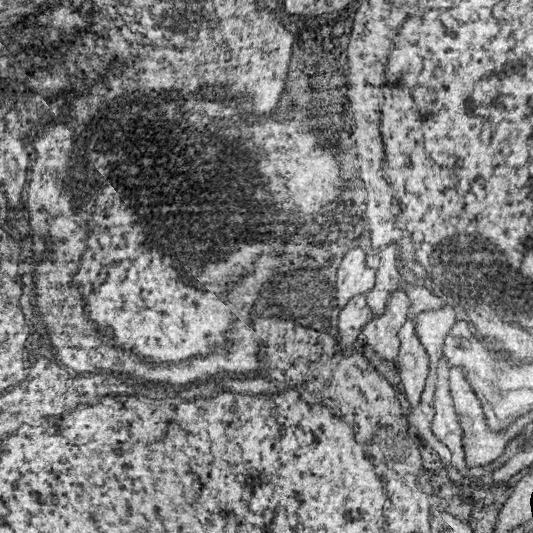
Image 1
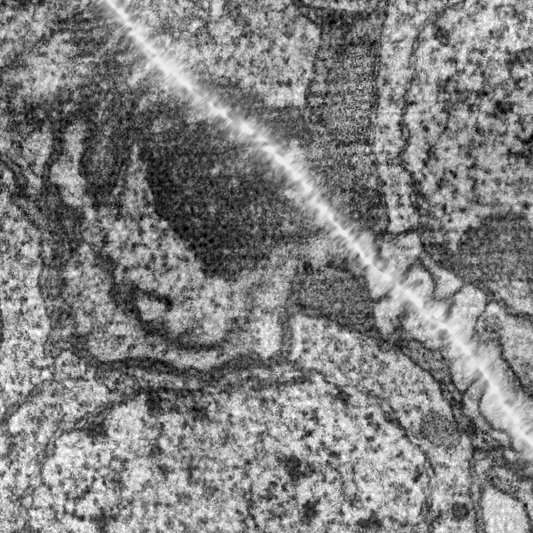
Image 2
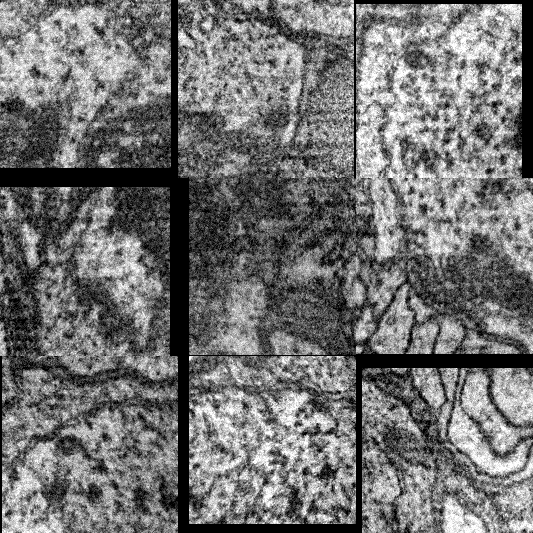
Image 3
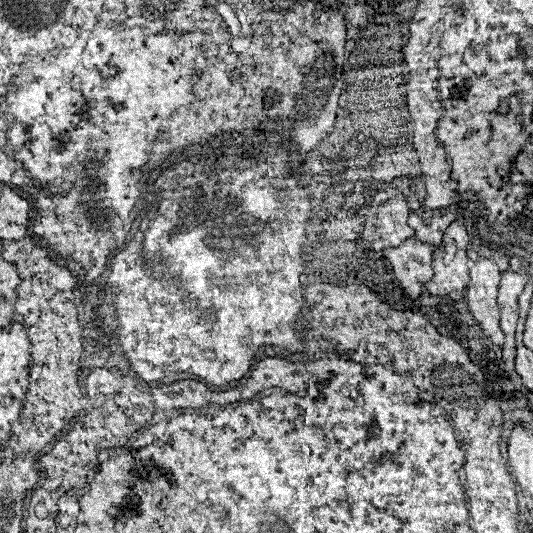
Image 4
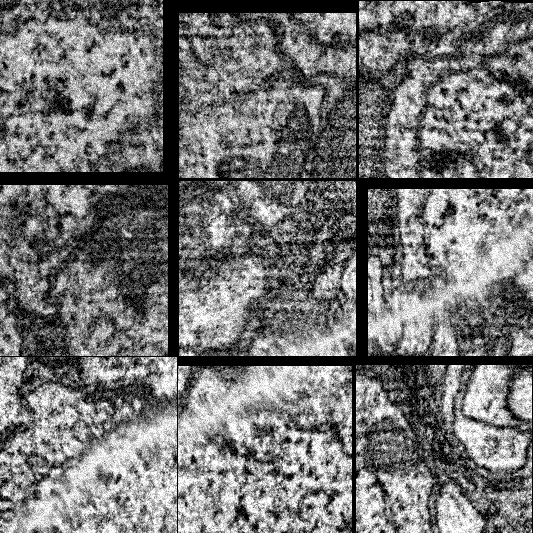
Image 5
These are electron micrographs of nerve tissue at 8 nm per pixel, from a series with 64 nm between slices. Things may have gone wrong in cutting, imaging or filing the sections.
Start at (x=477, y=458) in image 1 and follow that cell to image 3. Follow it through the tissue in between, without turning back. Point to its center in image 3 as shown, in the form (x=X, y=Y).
(x=476, y=399)

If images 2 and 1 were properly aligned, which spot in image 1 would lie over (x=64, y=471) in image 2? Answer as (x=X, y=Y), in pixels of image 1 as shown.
(x=21, y=456)

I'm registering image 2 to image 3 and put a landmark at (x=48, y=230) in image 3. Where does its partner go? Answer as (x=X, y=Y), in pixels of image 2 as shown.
(x=84, y=214)

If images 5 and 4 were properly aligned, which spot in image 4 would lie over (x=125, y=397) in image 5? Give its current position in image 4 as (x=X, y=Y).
(x=184, y=380)

